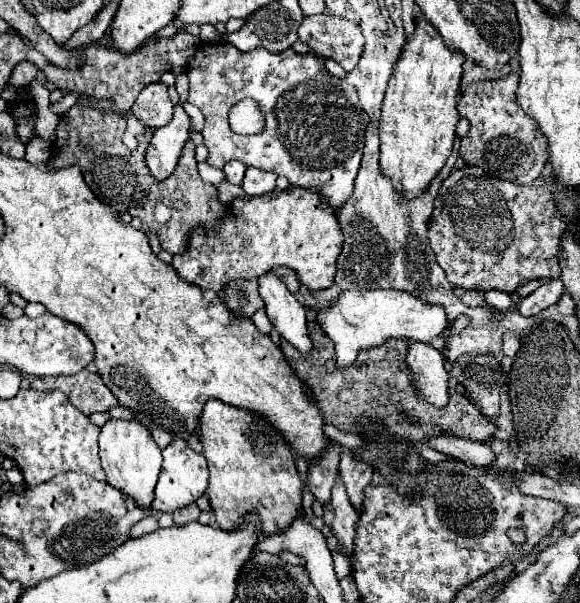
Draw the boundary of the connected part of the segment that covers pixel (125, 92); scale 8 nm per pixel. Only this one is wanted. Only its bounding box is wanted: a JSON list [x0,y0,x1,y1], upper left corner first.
[38,30,200,112]

